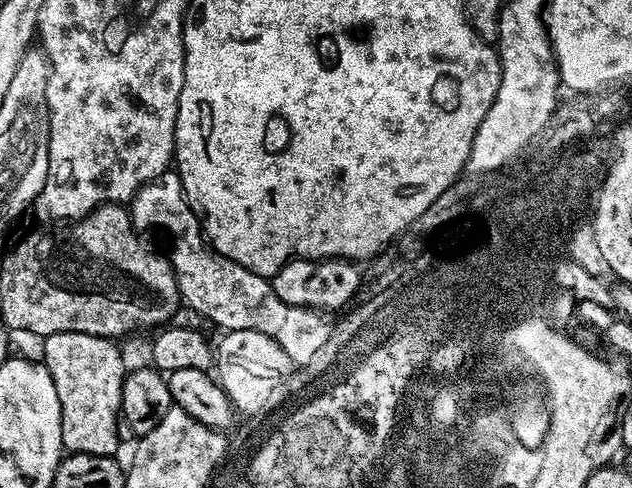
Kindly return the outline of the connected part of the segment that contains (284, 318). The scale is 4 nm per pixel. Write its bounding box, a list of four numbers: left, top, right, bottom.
[130,173,330,351]

